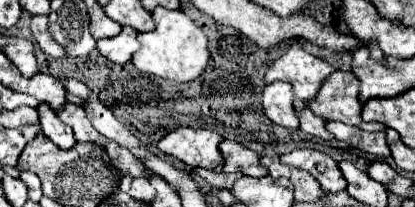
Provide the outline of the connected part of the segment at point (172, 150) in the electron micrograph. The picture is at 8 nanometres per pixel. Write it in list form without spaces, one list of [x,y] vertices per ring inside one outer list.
[[[181,127],[167,133],[159,141],[159,149],[167,155],[177,157],[189,167],[205,167],[211,171],[223,171],[223,157],[219,151],[219,143],[223,141],[221,135],[209,129],[193,129]]]

